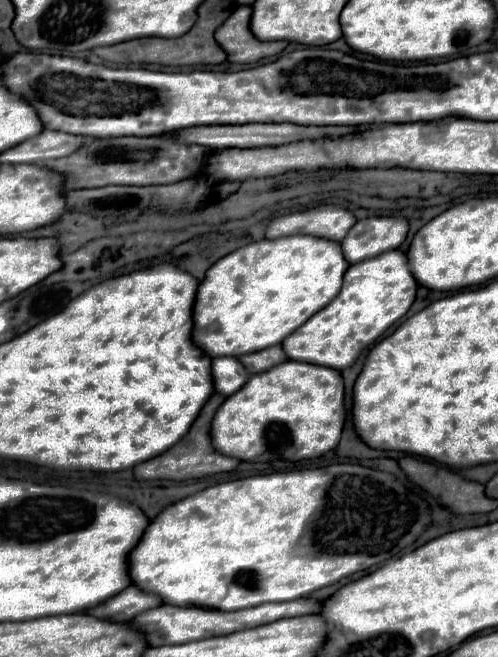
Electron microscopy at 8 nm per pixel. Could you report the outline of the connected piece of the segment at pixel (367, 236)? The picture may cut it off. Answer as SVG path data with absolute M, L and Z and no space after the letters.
M372 216L358 220L342 240L344 258L350 264L398 248L408 234L408 220L402 216Z

